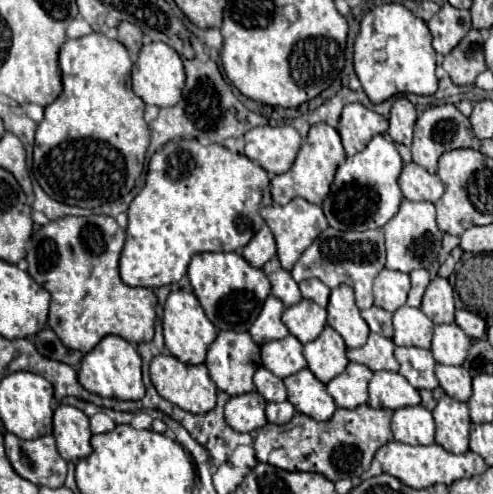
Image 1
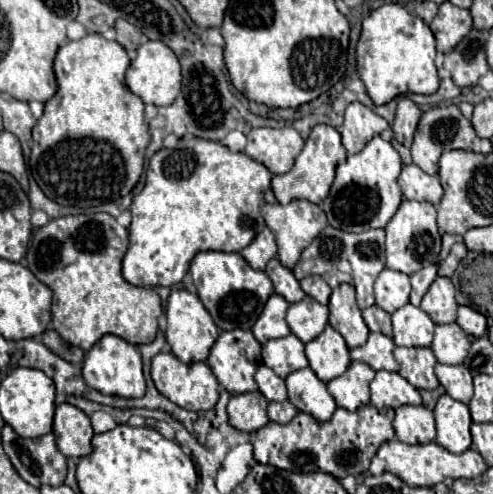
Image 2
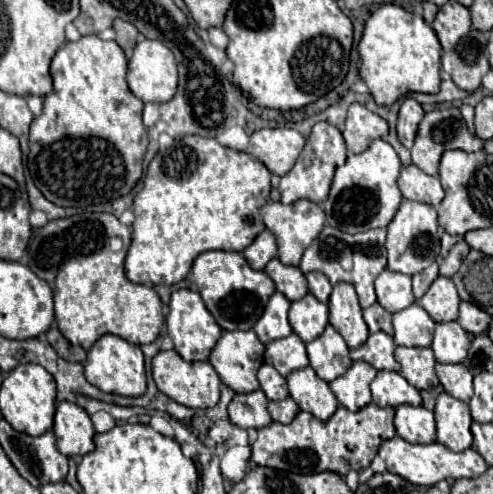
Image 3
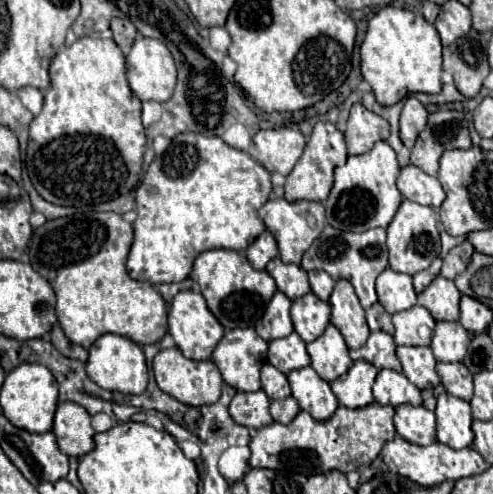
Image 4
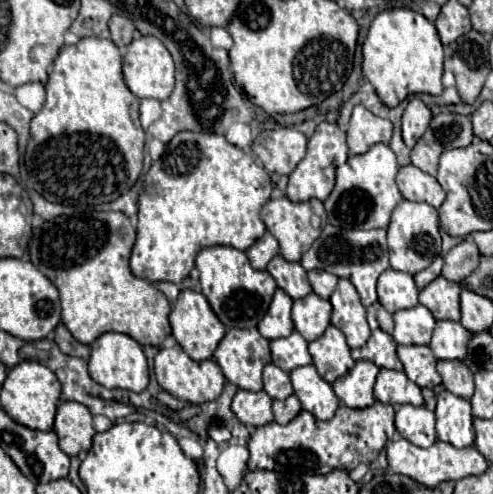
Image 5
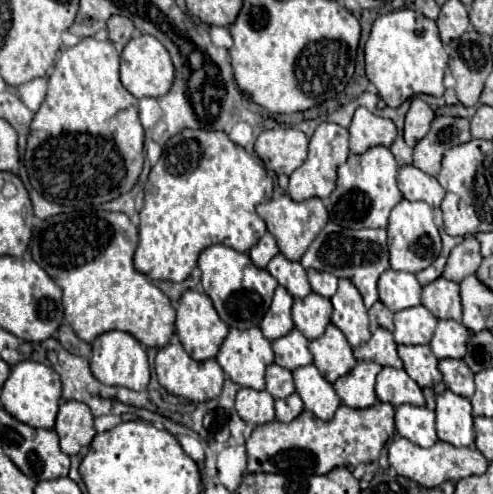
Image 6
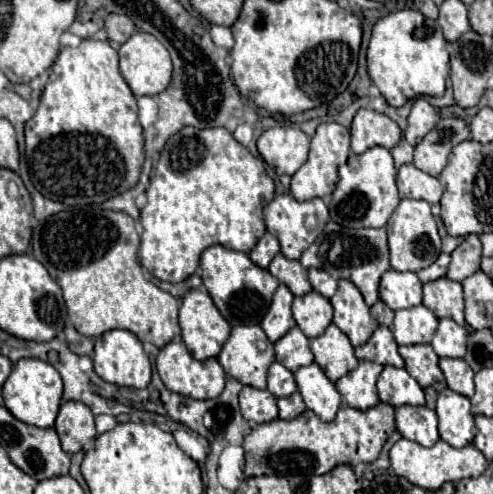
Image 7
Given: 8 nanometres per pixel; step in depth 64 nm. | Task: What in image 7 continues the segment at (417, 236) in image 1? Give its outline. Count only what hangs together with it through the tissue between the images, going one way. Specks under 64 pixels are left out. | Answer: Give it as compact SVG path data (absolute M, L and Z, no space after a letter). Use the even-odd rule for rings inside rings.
M404 198L388 220L388 246L390 246L390 266L394 270L418 272L430 266L440 254L440 236L434 216L430 214L430 204L424 200Z

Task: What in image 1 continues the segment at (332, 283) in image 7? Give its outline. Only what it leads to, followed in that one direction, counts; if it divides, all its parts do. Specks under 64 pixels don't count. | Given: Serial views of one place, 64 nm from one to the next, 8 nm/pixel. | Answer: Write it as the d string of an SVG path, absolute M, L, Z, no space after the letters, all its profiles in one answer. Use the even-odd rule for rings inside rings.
M302 280L300 290L302 290L302 296L308 298L308 300L314 300L320 306L328 304L330 288L324 282L320 282L320 280Z

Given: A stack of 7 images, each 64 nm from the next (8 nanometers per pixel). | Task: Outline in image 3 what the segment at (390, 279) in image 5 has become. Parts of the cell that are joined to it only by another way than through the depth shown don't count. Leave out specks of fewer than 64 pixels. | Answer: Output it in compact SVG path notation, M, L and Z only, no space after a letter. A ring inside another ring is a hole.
M386 268L376 278L376 296L380 306L390 314L408 308L410 304L414 304L410 276L404 276L400 272L392 272Z

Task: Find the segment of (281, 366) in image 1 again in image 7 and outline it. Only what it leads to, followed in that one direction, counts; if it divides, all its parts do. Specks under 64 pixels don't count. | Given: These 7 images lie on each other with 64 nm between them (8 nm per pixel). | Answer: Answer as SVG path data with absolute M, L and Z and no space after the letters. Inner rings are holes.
M294 326L286 336L282 336L274 344L274 350L276 350L276 360L284 364L290 372L296 372L298 368L314 362L314 354L308 346L308 338L298 326Z

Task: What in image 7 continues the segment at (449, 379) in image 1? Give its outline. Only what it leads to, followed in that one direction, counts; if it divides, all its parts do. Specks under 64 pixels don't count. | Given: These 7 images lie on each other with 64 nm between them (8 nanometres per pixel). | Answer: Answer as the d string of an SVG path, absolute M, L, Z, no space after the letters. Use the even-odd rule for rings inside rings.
M440 358L440 368L448 382L448 388L472 398L474 392L474 372L462 358Z

